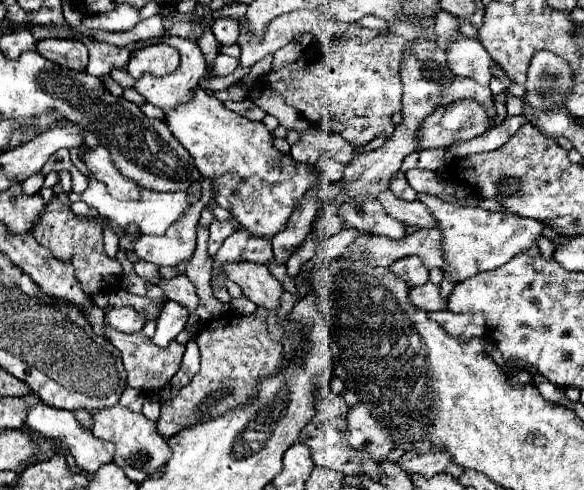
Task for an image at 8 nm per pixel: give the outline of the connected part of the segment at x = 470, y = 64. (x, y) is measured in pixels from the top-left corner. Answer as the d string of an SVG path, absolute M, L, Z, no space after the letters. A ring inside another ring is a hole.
M458 38L448 48L448 62L456 76L468 76L484 86L492 80L494 60L476 38Z

